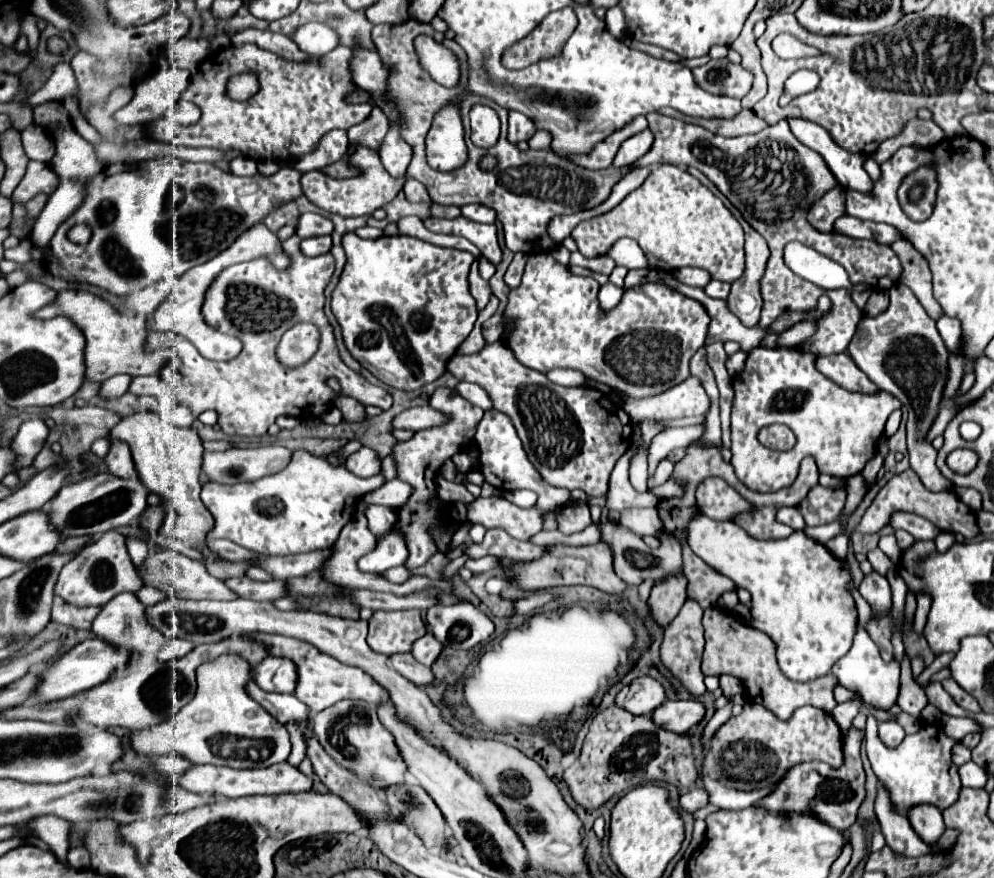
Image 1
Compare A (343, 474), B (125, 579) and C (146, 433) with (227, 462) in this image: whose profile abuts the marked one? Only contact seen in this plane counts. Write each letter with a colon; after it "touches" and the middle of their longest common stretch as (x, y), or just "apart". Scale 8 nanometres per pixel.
A: touches (252, 480)
B: apart
C: touches (199, 461)

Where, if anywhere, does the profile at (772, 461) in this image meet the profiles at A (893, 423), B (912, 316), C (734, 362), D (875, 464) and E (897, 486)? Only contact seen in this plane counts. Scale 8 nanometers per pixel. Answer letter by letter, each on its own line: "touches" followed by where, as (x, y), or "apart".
A: touches (887, 419)
B: touches (892, 395)
C: touches (743, 367)
D: touches (870, 458)
E: apart

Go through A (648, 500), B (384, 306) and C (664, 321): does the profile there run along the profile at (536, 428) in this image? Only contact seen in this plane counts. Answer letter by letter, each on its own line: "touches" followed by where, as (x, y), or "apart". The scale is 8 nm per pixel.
A: touches (612, 470)
B: touches (448, 360)
C: touches (521, 361)

